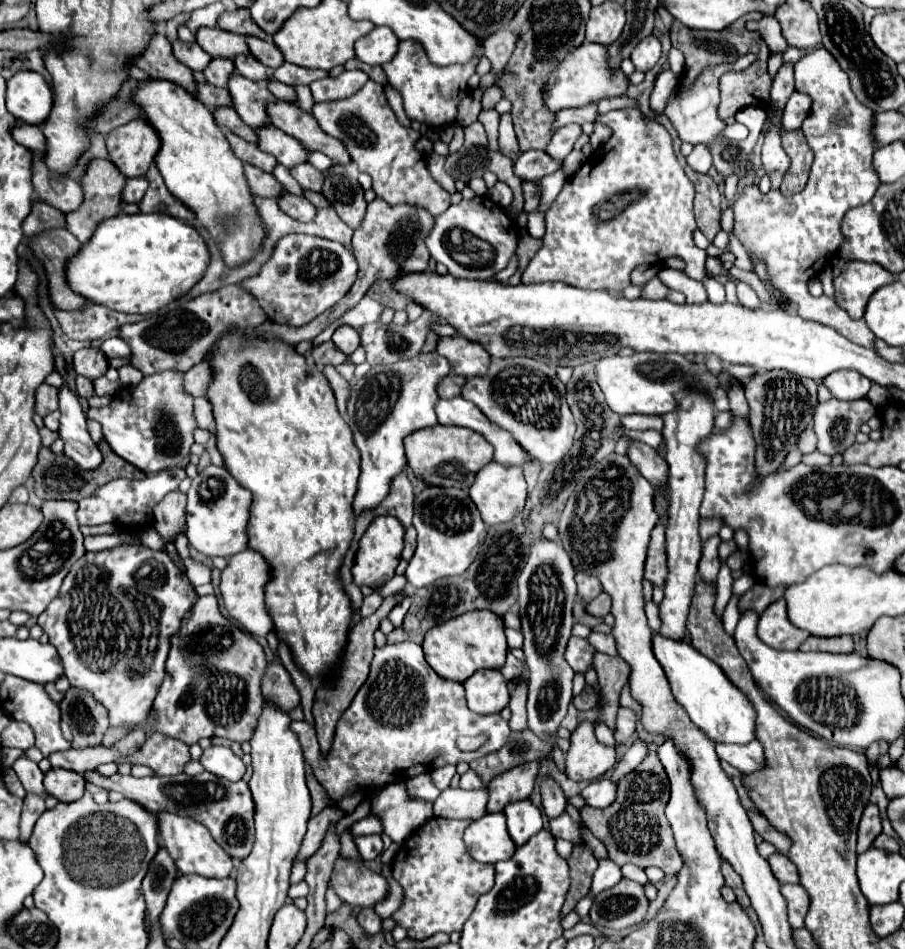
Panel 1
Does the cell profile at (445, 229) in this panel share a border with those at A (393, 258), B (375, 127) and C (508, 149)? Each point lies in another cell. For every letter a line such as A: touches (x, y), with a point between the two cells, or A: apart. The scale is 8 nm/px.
A: touches (426, 237)
B: touches (443, 211)
C: apart

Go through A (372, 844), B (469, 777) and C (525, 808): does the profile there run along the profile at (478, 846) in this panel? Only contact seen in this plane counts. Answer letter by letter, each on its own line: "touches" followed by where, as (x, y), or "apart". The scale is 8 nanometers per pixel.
A: apart
B: apart
C: touches (507, 829)

